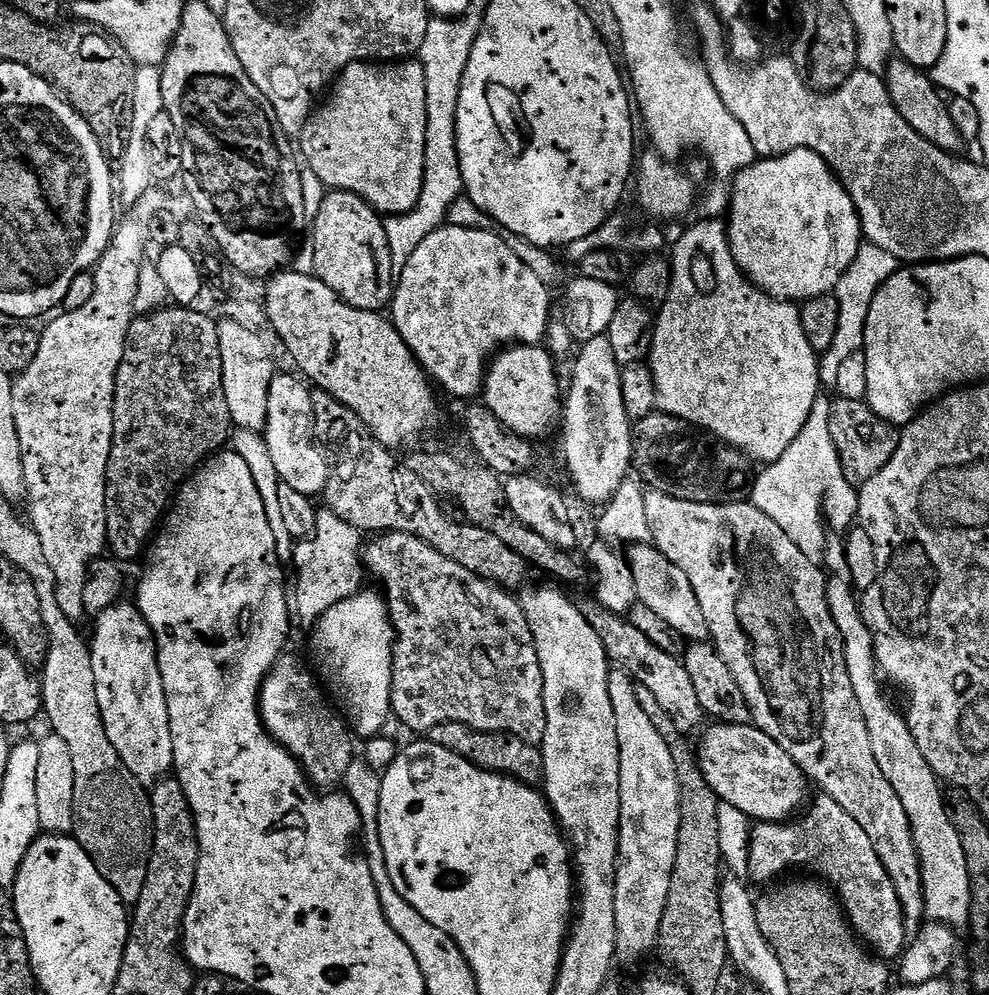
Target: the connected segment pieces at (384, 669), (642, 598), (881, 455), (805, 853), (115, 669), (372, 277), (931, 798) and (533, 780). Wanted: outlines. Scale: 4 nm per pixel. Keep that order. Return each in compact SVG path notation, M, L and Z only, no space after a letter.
M357 594L343 604L334 606L325 614L323 620L314 626L316 632L316 664L314 671L322 678L322 684L330 693L331 699L338 702L341 709L348 708L346 720L349 725L356 724L357 733L380 734L390 721L392 706L392 671L396 661L396 630L388 615L388 602L383 595L364 596Z
M651 543L633 544L627 549L626 559L629 570L636 580L638 600L654 610L675 630L678 630L688 642L704 642L709 639L706 614L702 614L702 606L698 603L698 594L694 594L694 586L690 586L690 578L659 552Z
M839 398L832 400L832 409L830 410L830 438L834 438L834 450L838 450L840 459L840 475L846 478L854 486L859 486L870 482L878 470L882 470L894 458L894 450L898 450L900 441L900 432L897 425L887 424L864 400L841 400Z
M823 794L817 797L811 801L812 809L810 804L807 811L787 822L760 822L751 829L748 876L768 886L791 868L816 868L815 875L821 881L834 885L853 932L875 955L895 961L906 947L898 890L894 890L894 882L890 882L890 874L886 874L886 866L882 866L866 830L834 798Z
M121 602L95 617L96 629L90 632L92 665L94 666L94 690L98 690L98 710L102 710L102 726L106 726L106 738L118 750L118 758L126 762L126 770L145 786L165 779L174 768L174 742L170 730L170 714L166 706L166 694L162 686L162 674L158 666L156 636L150 630L146 618L135 603Z
M329 191L322 206L314 213L310 224L312 232L312 268L316 279L320 280L334 294L338 294L350 306L367 312L383 313L391 305L394 291L390 246L386 242L386 230L381 213L375 212L358 194Z
M829 539L822 564L828 577L830 614L844 643L850 686L854 686L858 706L862 706L862 718L866 718L866 730L870 730L870 746L874 750L874 759L877 760L882 774L886 774L886 782L894 786L894 794L902 798L902 806L906 806L906 818L910 818L914 844L918 846L918 858L922 866L922 890L927 919L938 924L948 924L957 930L963 929L968 923L972 901L970 874L966 870L966 854L962 854L962 842L948 817L945 793L940 793L941 781L934 770L930 770L926 758L922 758L922 750L918 750L918 742L914 742L914 734L910 734L905 713L901 709L899 712L888 701L888 696L880 685L882 676L876 662L876 647L864 621L858 593L852 586L843 539Z
M442 722L442 726L434 726L427 734L442 750L450 750L458 754L458 758L466 758L479 768L488 772L499 772L502 776L512 776L523 784L539 785L544 778L544 753L539 747L522 738L512 736L508 732L483 732L474 730L462 722Z

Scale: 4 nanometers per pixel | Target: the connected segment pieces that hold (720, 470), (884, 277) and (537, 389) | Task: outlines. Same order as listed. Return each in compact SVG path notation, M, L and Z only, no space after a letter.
M659 410L636 422L631 429L630 460L635 475L651 491L686 502L739 504L749 499L754 483L754 464L747 454L696 425Z
M861 243L854 262L842 274L837 282L834 294L838 298L838 334L834 334L834 342L830 350L826 350L819 357L820 383L825 389L835 389L838 382L838 373L847 360L853 354L858 354L864 347L864 335L866 334L866 314L870 314L870 302L874 302L874 294L889 280L902 266L901 260L894 258L894 254L882 250L882 246Z
M517 344L505 347L493 355L484 378L482 404L493 412L494 417L508 428L514 435L525 438L544 436L552 427L557 427L562 416L562 395L560 396L560 380L556 377L556 364L547 347L540 344Z

